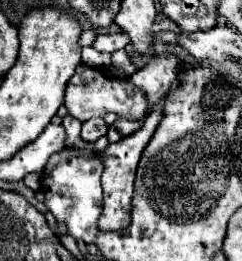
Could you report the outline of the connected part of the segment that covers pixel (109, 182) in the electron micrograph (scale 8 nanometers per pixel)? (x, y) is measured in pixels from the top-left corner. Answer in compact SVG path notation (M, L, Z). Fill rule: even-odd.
M158 105L160 109L154 109L146 115L144 125L128 135L122 137L118 143L110 143L100 155L104 161L104 173L102 173L102 189L104 189L104 211L102 217L98 221L100 231L118 231L118 229L126 229L130 225L130 199L134 193L134 177L136 177L136 167L140 161L140 155L144 151L144 147L148 145L148 141L152 139L154 131L158 129L160 121L162 121L162 105Z

